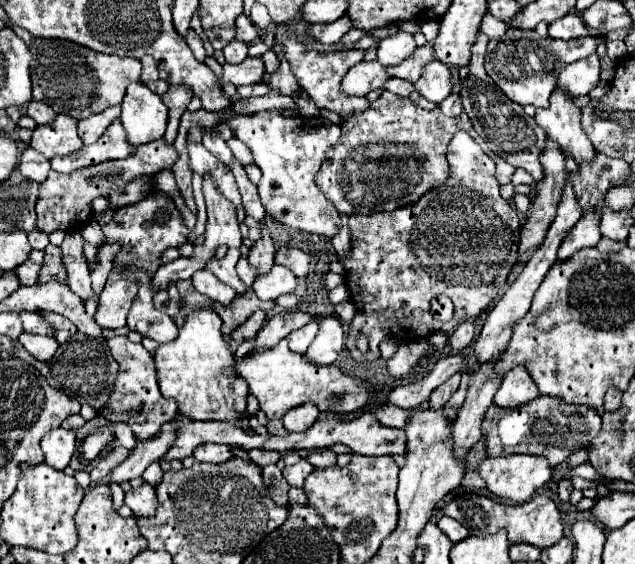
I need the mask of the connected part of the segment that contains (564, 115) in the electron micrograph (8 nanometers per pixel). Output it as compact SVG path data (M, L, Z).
M554 91L550 107L538 109L534 119L546 131L548 139L560 145L564 157L572 157L578 165L596 159L596 149L580 127L580 109L562 91Z

